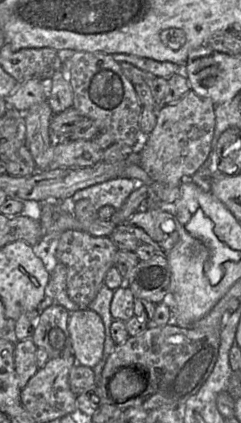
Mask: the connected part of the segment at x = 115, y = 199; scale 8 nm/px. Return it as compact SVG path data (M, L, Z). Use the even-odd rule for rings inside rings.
M117 177L75 192L71 197L62 200L60 206L62 210L75 215L75 203L81 199L88 199L97 213L106 205L118 210L130 194L143 184L139 179Z

